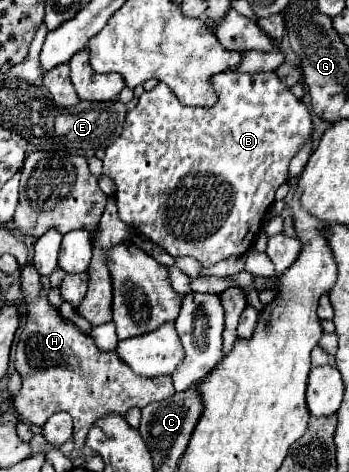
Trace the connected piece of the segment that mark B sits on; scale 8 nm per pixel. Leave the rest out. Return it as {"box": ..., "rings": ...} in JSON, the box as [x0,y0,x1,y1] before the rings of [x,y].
{"box":[103,71,313,267],"rings":[[[229,71],[229,73],[221,73],[213,79],[213,87],[217,91],[217,105],[213,107],[187,107],[181,105],[179,99],[173,95],[173,91],[165,85],[159,83],[153,91],[145,91],[137,103],[137,107],[127,113],[125,119],[125,127],[121,137],[107,147],[105,157],[103,157],[103,173],[107,177],[111,177],[117,185],[115,197],[117,197],[117,207],[119,207],[119,217],[129,223],[135,231],[147,235],[153,243],[157,243],[159,247],[163,247],[167,253],[171,253],[173,257],[195,257],[203,263],[203,267],[211,267],[223,259],[229,259],[233,255],[245,255],[251,247],[253,241],[263,225],[263,217],[269,211],[269,207],[275,201],[275,191],[281,183],[285,183],[289,179],[289,161],[297,155],[297,151],[303,147],[303,143],[311,137],[313,133],[313,125],[311,125],[311,115],[309,109],[305,107],[303,101],[299,101],[289,87],[277,77],[277,73],[239,73],[239,71]]]}

